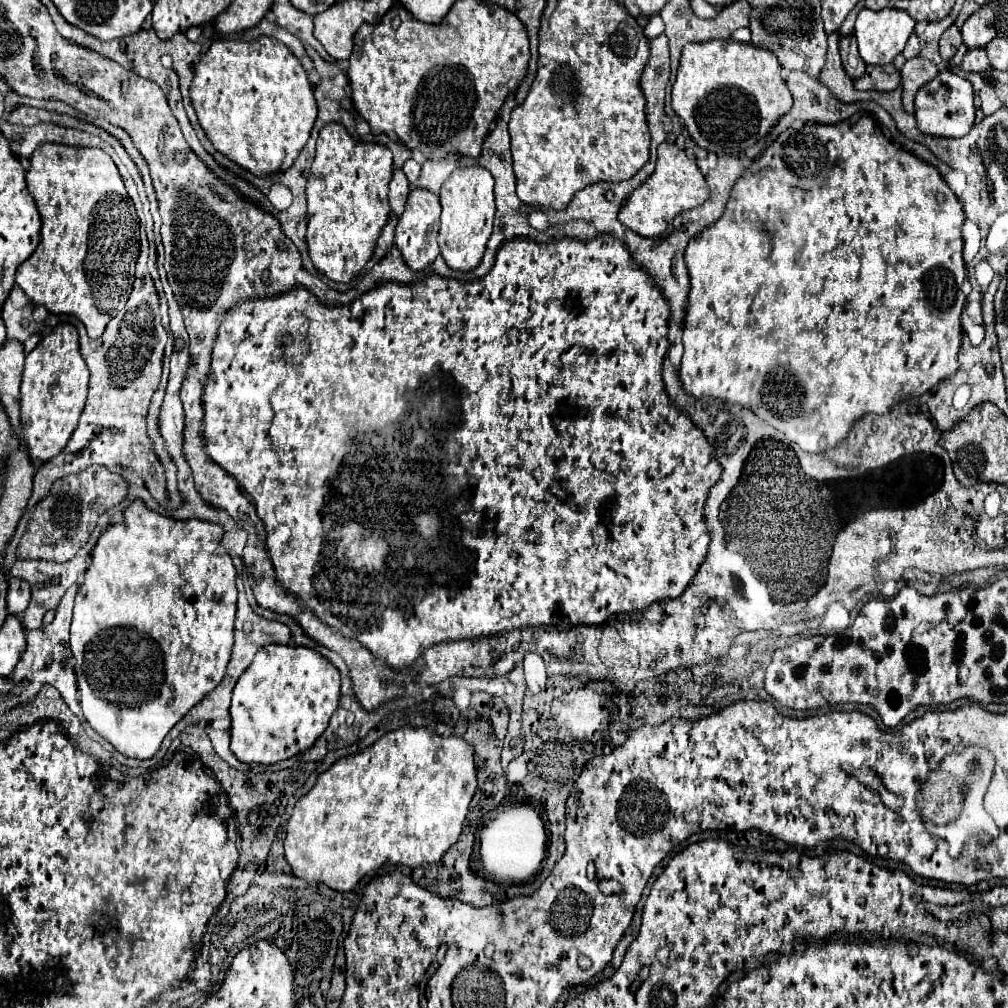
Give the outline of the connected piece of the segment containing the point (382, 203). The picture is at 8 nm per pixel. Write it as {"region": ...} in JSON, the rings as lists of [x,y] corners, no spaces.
{"region":[[[328,123],[320,131],[306,185],[306,245],[314,267],[328,279],[348,283],[370,261],[390,213],[388,183],[392,169],[392,153],[388,147],[356,141],[340,123]]]}

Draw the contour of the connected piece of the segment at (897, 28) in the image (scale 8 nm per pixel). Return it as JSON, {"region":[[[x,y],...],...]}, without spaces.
{"region":[[[862,9],[854,27],[860,57],[874,65],[892,63],[902,53],[914,25],[916,21],[906,11]]]}

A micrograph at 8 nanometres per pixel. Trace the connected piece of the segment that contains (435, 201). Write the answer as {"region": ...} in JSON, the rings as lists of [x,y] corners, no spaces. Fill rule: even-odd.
{"region":[[[426,189],[410,191],[406,211],[404,211],[404,215],[400,217],[400,221],[396,225],[394,245],[400,251],[404,263],[412,271],[424,271],[440,255],[438,253],[438,241],[436,241],[438,225],[440,225],[440,199],[438,199],[438,195],[434,195],[434,193],[426,191]]]}

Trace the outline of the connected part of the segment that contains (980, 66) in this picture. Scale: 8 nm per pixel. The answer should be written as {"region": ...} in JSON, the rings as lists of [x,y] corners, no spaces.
{"region":[[[980,47],[980,49],[972,49],[972,51],[966,51],[964,59],[962,59],[962,65],[960,65],[964,71],[978,71],[978,73],[986,73],[990,63],[988,63],[988,57],[986,57],[986,51]]]}

